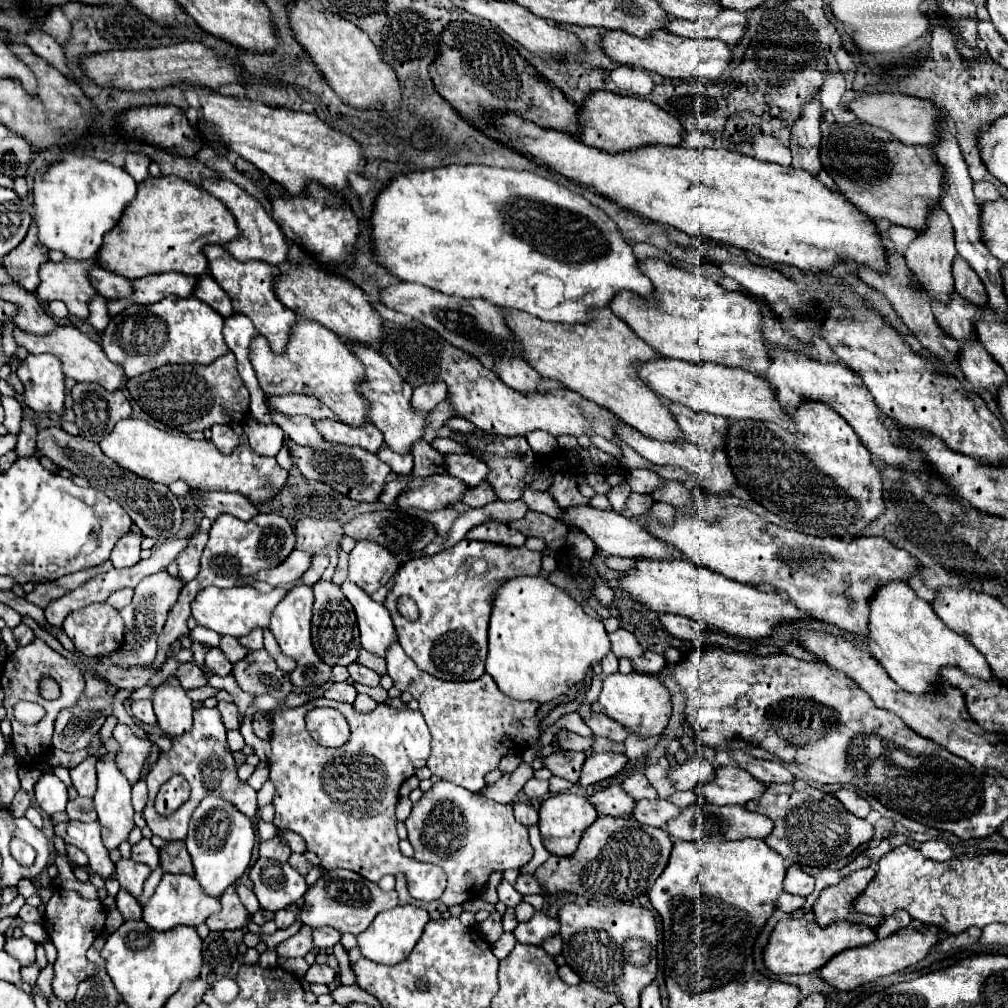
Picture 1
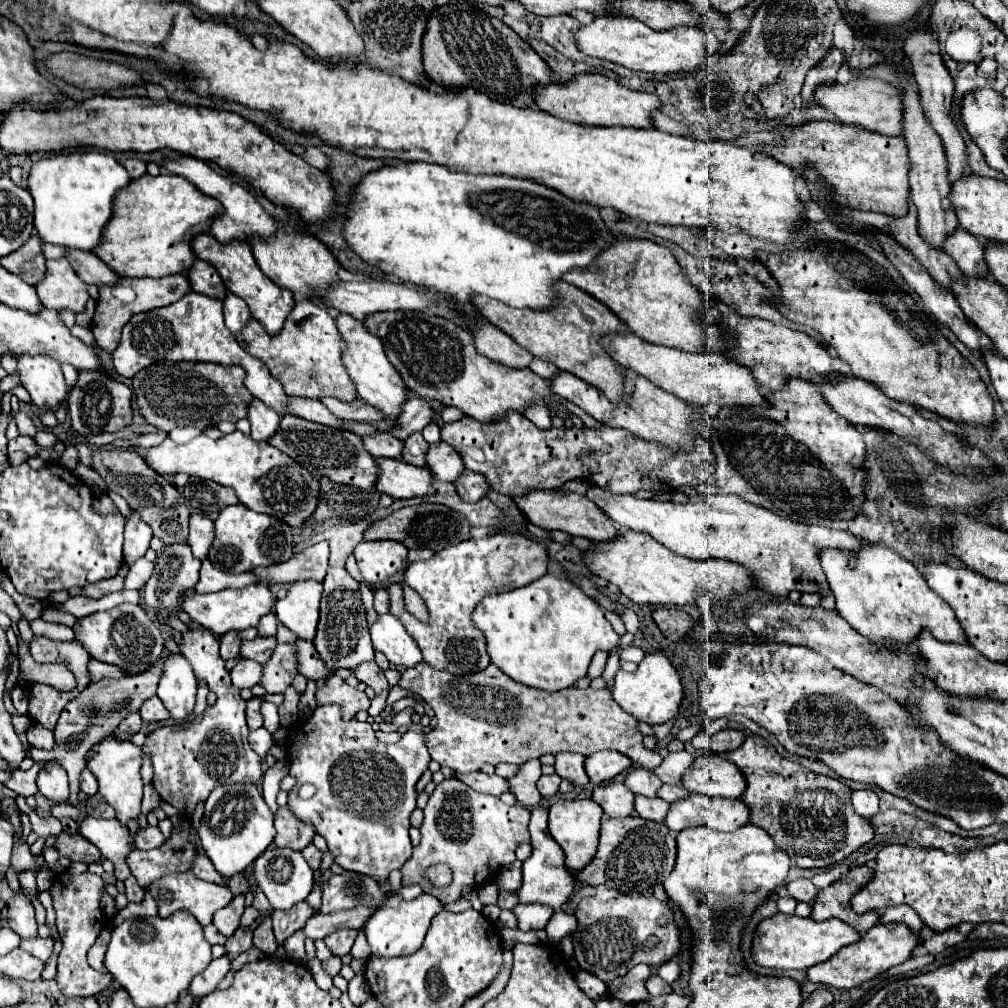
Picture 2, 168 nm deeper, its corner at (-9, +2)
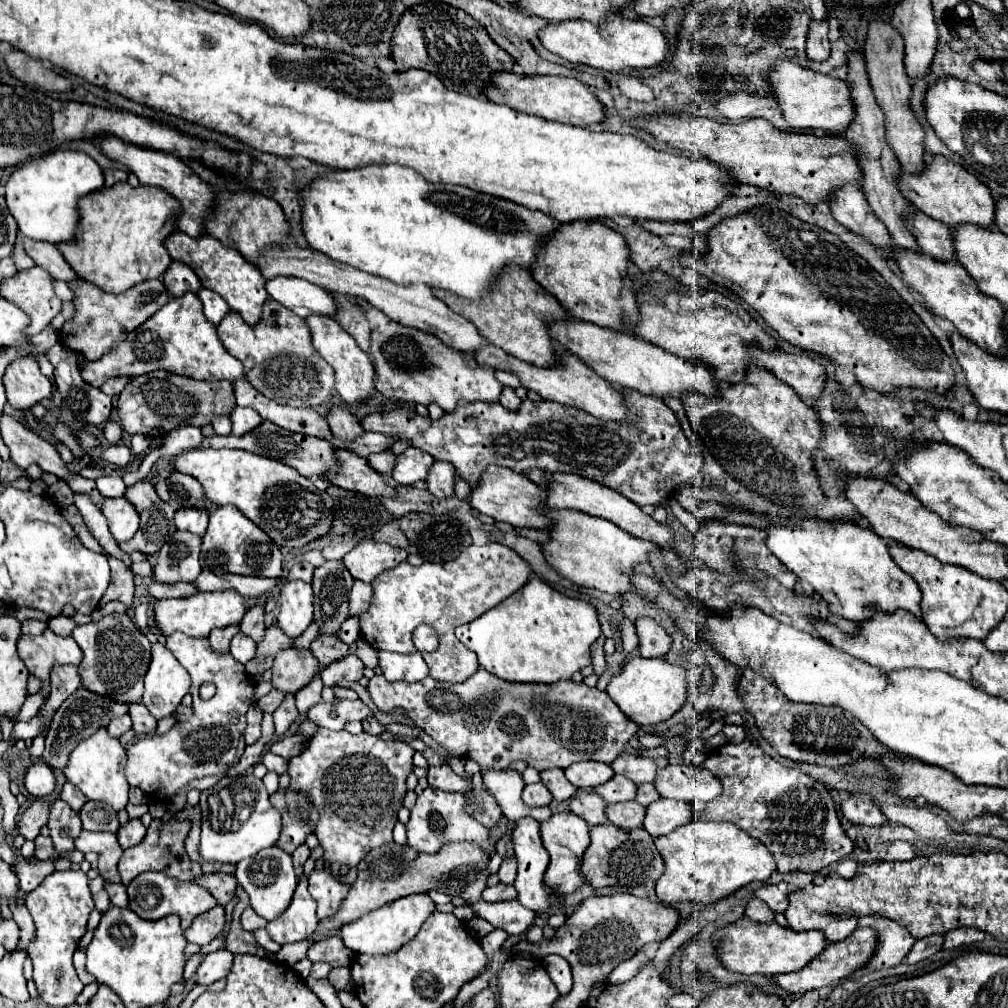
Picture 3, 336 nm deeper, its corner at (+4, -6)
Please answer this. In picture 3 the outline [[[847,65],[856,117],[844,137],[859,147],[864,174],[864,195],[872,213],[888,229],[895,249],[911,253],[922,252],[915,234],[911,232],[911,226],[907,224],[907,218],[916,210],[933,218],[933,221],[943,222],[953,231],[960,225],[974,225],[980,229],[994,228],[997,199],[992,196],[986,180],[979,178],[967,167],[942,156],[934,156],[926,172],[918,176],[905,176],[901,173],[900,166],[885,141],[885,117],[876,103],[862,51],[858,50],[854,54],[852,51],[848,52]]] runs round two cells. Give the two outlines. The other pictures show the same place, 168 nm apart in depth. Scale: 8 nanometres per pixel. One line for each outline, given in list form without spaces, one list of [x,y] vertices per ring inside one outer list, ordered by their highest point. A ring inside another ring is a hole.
[[[862,51],[848,52],[848,82],[852,89],[852,98],[855,99],[856,117],[852,125],[845,133],[844,137],[855,143],[861,152],[861,162],[863,167],[863,191],[870,205],[872,213],[886,226],[895,249],[905,250],[905,252],[921,253],[919,242],[911,232],[911,226],[907,224],[907,218],[916,211],[915,206],[906,199],[898,187],[901,173],[900,166],[893,154],[889,151],[889,146],[885,141],[885,117],[882,109],[876,103],[874,91],[867,75],[865,58]]]
[[[934,156],[926,172],[918,176],[901,174],[897,184],[902,195],[915,206],[917,211],[933,218],[933,221],[943,222],[953,231],[960,225],[974,225],[980,229],[994,228],[997,199],[992,196],[986,180],[979,178],[961,164],[942,156]]]

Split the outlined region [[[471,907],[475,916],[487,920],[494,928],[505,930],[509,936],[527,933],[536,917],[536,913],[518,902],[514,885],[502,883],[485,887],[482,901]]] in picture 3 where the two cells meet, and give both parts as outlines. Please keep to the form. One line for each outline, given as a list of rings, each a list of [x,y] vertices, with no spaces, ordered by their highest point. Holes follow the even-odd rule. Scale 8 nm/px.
[[[497,883],[496,886],[485,887],[482,892],[482,901],[488,903],[506,902],[515,899],[517,899],[517,892],[514,885]]]
[[[518,899],[506,902],[478,902],[471,905],[475,916],[479,916],[494,928],[505,930],[509,936],[520,936],[534,924],[536,913],[522,906]]]

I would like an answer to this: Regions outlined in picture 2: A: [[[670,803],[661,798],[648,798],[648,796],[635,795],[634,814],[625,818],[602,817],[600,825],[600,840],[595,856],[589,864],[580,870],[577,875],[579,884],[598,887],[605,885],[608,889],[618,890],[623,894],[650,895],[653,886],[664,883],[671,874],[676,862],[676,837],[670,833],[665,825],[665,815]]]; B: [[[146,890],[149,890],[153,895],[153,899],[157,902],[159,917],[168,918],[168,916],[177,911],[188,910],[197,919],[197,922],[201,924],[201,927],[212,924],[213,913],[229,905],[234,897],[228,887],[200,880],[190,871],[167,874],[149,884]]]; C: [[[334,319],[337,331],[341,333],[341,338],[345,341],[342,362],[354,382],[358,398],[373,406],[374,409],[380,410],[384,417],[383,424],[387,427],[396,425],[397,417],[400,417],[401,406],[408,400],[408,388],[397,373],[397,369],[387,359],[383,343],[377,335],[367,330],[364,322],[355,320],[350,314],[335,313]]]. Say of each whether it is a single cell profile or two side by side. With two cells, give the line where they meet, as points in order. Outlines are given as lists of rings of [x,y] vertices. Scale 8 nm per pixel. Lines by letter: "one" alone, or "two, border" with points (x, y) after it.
A: two, border (634, 814), (638, 814), (645, 819), (663, 823)
B: one
C: one

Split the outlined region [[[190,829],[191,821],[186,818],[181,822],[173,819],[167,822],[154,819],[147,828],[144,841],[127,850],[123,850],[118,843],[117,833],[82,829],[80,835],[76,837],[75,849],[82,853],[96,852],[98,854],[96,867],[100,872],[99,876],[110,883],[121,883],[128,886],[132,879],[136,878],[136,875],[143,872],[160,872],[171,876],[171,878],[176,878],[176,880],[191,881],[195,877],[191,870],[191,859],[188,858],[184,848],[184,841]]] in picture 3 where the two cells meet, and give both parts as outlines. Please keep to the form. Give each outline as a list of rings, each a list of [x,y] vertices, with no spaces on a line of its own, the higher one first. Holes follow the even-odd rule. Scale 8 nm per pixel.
[[[186,818],[181,822],[173,819],[167,822],[162,822],[160,819],[152,820],[149,828],[147,828],[144,841],[131,849],[123,850],[123,855],[117,864],[121,884],[124,884],[124,886],[130,885],[132,879],[143,872],[160,872],[166,874],[166,876],[171,876],[171,878],[176,878],[176,880],[193,880],[195,877],[191,870],[191,859],[188,858],[184,848],[184,841],[190,829],[191,821]]]
[[[82,829],[76,837],[75,849],[82,853],[96,852],[99,876],[110,883],[121,883],[117,864],[123,855],[123,849],[118,843],[117,833]]]

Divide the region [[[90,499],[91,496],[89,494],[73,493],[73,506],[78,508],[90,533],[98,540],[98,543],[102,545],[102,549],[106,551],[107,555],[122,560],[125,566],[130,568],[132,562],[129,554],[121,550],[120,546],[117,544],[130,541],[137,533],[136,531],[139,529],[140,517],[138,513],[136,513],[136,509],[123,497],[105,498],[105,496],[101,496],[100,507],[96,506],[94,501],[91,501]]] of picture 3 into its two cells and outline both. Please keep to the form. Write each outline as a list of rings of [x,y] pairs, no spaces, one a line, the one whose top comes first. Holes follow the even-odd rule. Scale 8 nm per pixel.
[[[73,493],[73,506],[78,508],[90,533],[102,545],[102,549],[106,551],[107,555],[122,560],[125,566],[130,568],[132,562],[129,554],[121,550],[116,541],[113,541],[104,515],[102,515],[99,507],[94,504],[94,501],[90,499],[91,496],[89,494]]]
[[[101,496],[99,507],[107,521],[109,533],[117,544],[128,542],[137,533],[140,517],[126,498],[105,498]]]

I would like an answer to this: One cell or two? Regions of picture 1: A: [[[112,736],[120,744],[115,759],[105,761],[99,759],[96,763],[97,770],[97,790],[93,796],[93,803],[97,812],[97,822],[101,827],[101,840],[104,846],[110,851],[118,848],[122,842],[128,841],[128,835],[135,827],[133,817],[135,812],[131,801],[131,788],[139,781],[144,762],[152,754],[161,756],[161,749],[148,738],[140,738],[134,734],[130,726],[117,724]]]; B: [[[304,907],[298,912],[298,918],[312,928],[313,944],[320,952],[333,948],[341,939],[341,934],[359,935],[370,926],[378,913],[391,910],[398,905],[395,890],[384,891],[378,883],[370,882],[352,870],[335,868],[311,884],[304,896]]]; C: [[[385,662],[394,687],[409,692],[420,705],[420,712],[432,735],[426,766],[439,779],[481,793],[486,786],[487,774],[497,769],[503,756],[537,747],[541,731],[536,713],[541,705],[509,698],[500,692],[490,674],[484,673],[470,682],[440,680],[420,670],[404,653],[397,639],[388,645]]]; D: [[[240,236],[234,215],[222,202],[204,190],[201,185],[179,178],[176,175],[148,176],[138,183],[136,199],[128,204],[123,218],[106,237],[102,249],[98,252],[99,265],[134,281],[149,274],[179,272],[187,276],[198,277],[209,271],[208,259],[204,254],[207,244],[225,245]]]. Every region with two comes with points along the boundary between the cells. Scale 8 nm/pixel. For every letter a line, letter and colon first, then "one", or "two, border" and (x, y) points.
A: two, border (115, 759), (115, 765), (131, 785)
B: two, border (312, 928), (314, 926), (328, 925), (341, 933)
C: one
D: one

